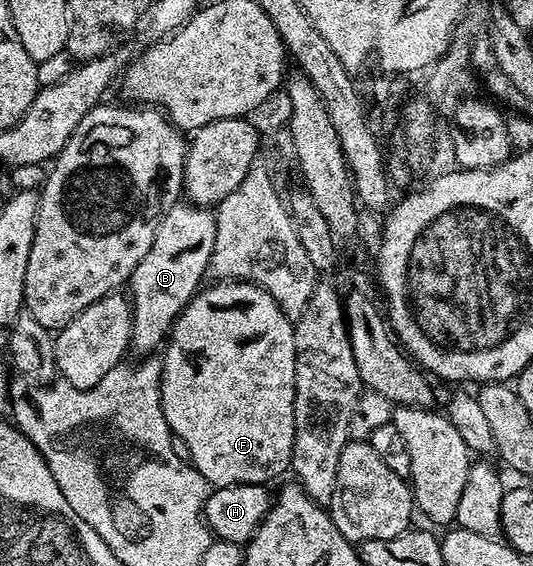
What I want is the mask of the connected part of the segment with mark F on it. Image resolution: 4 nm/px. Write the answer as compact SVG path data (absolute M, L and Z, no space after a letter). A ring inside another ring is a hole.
M221 279L217 285L206 284L185 305L185 309L173 322L164 346L161 361L161 406L169 428L176 440L185 444L184 452L189 452L188 460L209 480L210 486L222 485L265 485L272 477L290 468L295 443L295 335L294 322L279 307L279 303L262 285L251 281Z

